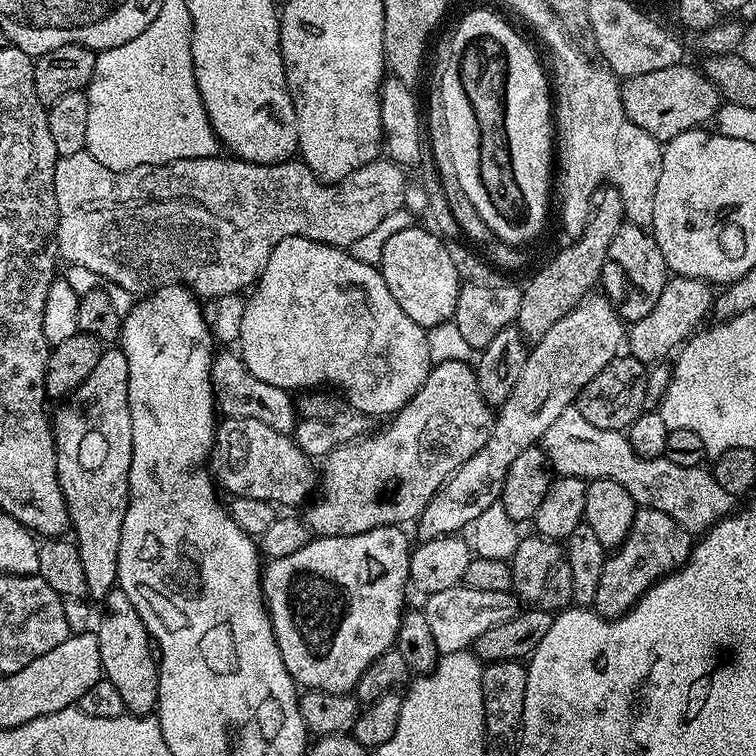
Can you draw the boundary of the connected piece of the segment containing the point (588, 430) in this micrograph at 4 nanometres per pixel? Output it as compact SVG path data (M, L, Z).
M575 406L558 414L556 421L546 430L542 447L553 473L560 476L577 476L585 482L618 482L635 498L639 507L662 510L662 514L670 514L674 522L678 522L690 533L707 533L713 524L733 511L734 498L725 488L718 486L711 471L704 472L703 467L683 468L667 458L641 460L630 446L624 432L602 430L593 426L591 422L586 422L586 418L582 418Z

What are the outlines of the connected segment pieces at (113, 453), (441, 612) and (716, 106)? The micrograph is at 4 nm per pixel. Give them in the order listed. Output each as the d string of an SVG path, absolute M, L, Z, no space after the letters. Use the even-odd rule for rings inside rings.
M112 346L109 350L101 351L98 366L94 366L94 370L90 374L90 378L86 379L76 388L71 397L63 401L64 404L57 410L56 416L54 412L54 435L56 438L56 469L58 470L58 478L60 479L60 489L64 495L64 500L68 503L68 518L71 527L76 528L75 543L80 549L80 557L82 558L82 566L86 569L86 584L88 586L88 596L91 599L103 601L108 593L117 587L116 571L118 570L118 550L122 542L123 522L126 518L126 510L128 509L128 475L130 474L130 466L132 465L132 423L130 422L130 410L128 409L128 359L126 354L119 347Z
M461 582L450 590L438 590L427 597L422 611L430 622L431 633L437 642L440 654L460 654L467 646L475 645L477 638L485 628L506 622L514 618L518 611L518 600L511 591L474 590ZM517 604L517 605L516 605Z
M681 62L674 66L666 66L666 70L656 70L650 74L638 74L627 77L621 83L620 97L622 106L630 118L646 134L650 134L655 140L667 142L691 128L698 128L708 123L715 117L722 107L722 97L719 90L704 76L699 67L691 68L688 62Z

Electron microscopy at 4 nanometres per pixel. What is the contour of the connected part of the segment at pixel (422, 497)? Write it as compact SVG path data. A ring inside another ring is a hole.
M452 361L435 365L422 387L388 422L380 433L377 431L331 449L328 465L322 468L322 487L318 492L320 501L306 515L309 533L317 537L353 536L375 528L404 526L407 520L415 521L433 494L440 491L444 481L474 453L482 450L492 433L494 412L478 390L475 367L466 361Z

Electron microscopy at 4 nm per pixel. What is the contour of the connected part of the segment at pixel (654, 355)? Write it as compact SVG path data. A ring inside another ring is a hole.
M673 275L666 282L658 302L654 302L654 310L650 310L650 314L646 314L646 318L635 321L627 329L627 351L646 366L664 362L664 359L699 326L700 319L707 314L708 308L710 312L713 304L713 289L705 281L695 280L689 276Z

